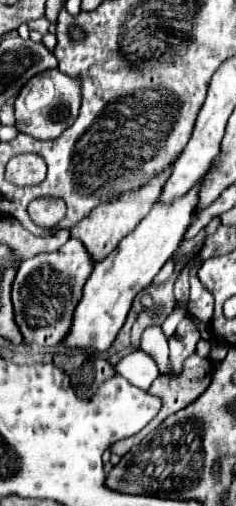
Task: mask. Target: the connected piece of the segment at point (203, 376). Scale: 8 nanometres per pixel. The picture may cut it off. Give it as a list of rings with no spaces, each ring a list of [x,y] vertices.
[[[191,355],[185,363],[183,363],[183,373],[179,375],[179,377],[157,377],[153,383],[151,383],[151,387],[149,387],[149,393],[151,395],[157,395],[161,401],[163,401],[163,407],[161,407],[161,411],[159,411],[159,415],[141,431],[141,433],[137,433],[135,437],[129,437],[129,439],[123,439],[123,441],[117,441],[113,447],[111,447],[111,453],[115,453],[115,455],[125,455],[133,445],[137,445],[147,433],[151,433],[155,427],[159,427],[159,423],[163,423],[169,415],[173,415],[173,413],[177,413],[179,409],[183,409],[183,407],[187,407],[189,403],[193,403],[205,389],[210,385],[212,380],[212,373],[214,372],[215,366],[208,359],[200,357],[199,355]]]

